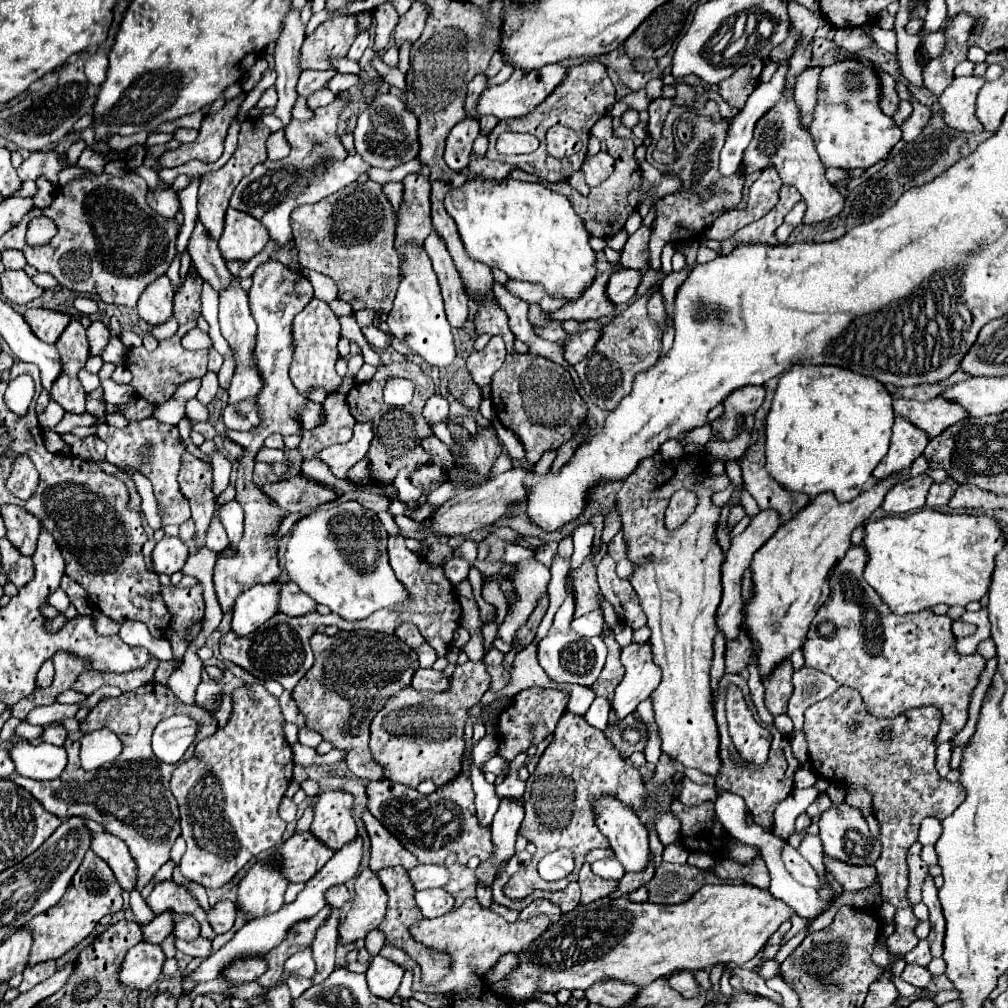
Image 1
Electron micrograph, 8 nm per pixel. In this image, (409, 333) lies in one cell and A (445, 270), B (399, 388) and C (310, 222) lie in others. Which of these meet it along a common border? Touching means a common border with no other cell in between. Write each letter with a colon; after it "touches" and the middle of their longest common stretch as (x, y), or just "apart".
A: touches (438, 285)
B: apart
C: touches (399, 280)

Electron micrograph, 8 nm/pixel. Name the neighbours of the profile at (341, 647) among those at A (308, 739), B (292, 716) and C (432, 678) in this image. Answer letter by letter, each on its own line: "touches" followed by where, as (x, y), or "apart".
A: touches (316, 731)
B: touches (299, 708)
C: touches (413, 676)

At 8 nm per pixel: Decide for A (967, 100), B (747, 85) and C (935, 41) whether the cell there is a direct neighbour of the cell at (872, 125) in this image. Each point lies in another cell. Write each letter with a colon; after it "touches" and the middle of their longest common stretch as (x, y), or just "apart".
A: apart
B: apart
C: apart

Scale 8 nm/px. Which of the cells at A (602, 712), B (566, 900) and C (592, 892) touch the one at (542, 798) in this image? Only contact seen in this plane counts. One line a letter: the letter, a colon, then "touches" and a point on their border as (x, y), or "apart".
A: touches (592, 725)
B: touches (564, 887)
C: touches (579, 870)

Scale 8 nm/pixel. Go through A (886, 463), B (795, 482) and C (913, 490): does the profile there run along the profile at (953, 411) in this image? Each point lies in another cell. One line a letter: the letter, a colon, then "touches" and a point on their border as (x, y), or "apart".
A: touches (915, 425)
B: touches (893, 408)
C: apart

